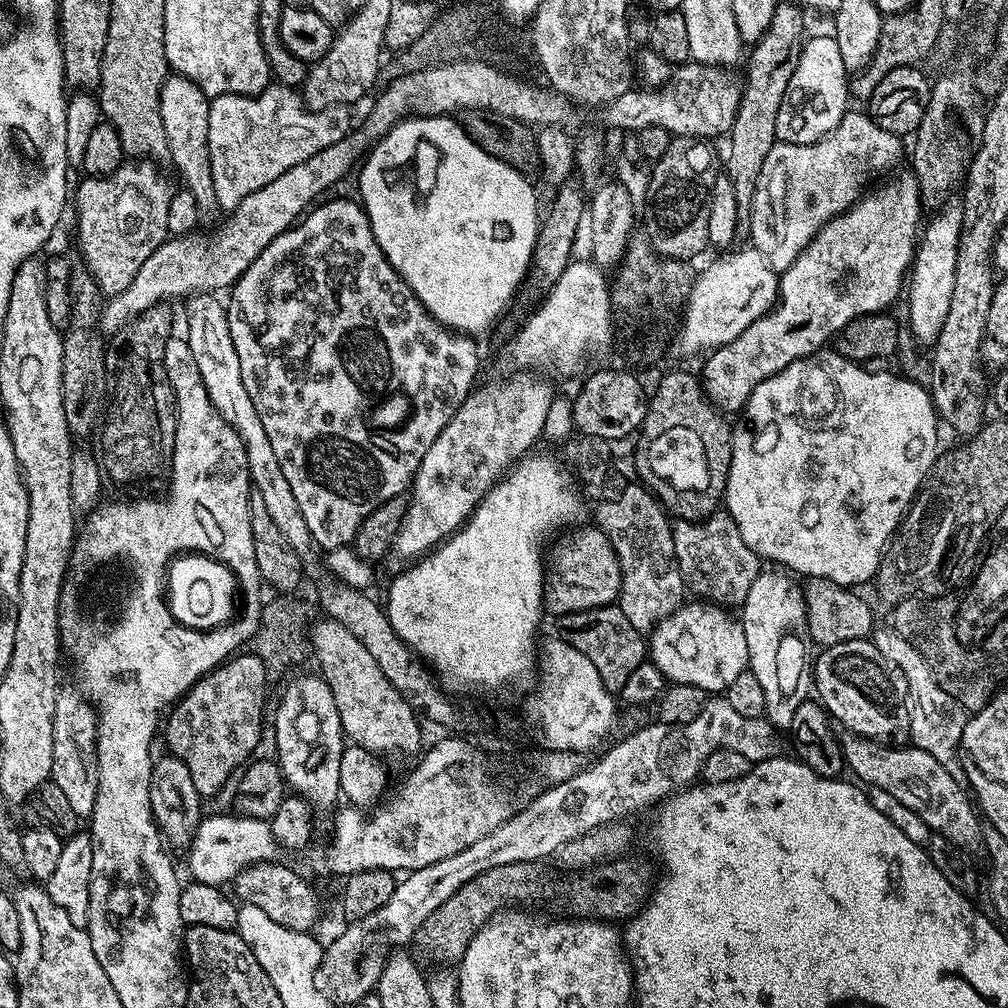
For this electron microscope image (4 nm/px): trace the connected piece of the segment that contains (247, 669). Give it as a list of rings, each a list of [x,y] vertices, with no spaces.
[[[255,654],[240,655],[233,655],[208,672],[169,711],[167,749],[188,766],[195,789],[202,798],[216,793],[231,778],[232,771],[237,767],[236,772],[260,744],[270,668]]]

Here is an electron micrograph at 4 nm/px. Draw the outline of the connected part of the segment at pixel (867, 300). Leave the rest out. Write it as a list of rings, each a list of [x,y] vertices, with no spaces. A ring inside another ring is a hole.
[[[910,170],[899,172],[895,173],[897,176],[893,180],[888,180],[885,184],[877,183],[844,212],[827,220],[792,264],[779,273],[778,302],[764,315],[750,322],[750,326],[746,326],[746,330],[742,330],[742,334],[738,334],[734,342],[726,342],[721,348],[713,348],[707,353],[705,360],[708,361],[704,364],[704,372],[702,371],[702,383],[705,396],[715,408],[725,414],[736,412],[739,408],[741,411],[758,382],[773,376],[794,360],[821,351],[827,345],[824,343],[827,340],[829,343],[854,318],[891,309],[896,295],[899,292],[901,295],[905,287],[906,273],[912,267],[918,233],[922,228],[922,201],[916,176]]]

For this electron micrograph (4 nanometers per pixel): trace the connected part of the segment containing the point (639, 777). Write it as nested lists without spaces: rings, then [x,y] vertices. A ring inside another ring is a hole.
[[[716,694],[705,699],[700,713],[689,724],[654,722],[630,733],[625,740],[606,749],[593,764],[585,763],[574,778],[537,791],[537,796],[525,808],[523,805],[509,820],[502,822],[498,830],[490,830],[486,838],[478,838],[478,842],[466,846],[466,850],[458,850],[458,854],[450,854],[450,858],[407,873],[384,906],[365,911],[356,918],[361,920],[338,933],[336,941],[323,949],[320,966],[314,973],[315,983],[337,1005],[358,1003],[380,980],[382,964],[379,959],[372,960],[372,948],[394,950],[408,946],[404,944],[415,936],[417,939],[426,918],[430,918],[446,898],[458,894],[470,878],[478,878],[478,874],[486,874],[486,870],[494,870],[494,866],[543,861],[543,856],[559,853],[564,844],[595,828],[623,821],[628,818],[624,816],[639,808],[666,800],[697,783],[702,762],[718,748],[746,754],[753,762],[768,760],[778,752],[775,731],[777,729],[767,719],[738,714],[728,699]]]

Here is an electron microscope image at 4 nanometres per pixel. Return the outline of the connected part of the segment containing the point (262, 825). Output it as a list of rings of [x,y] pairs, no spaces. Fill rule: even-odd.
[[[243,815],[208,816],[201,819],[192,835],[191,844],[187,845],[188,872],[197,884],[224,886],[235,881],[236,876],[251,864],[260,864],[264,860],[275,861],[278,842],[272,833],[271,823],[267,819],[256,820]]]

